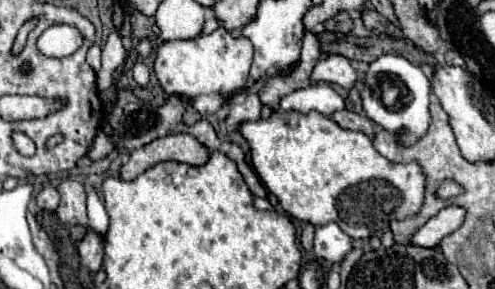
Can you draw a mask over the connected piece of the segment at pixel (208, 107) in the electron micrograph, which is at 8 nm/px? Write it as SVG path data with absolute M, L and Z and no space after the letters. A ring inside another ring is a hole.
M220 26L212 34L200 34L192 40L162 42L156 48L154 74L166 94L186 96L194 100L200 114L212 114L226 104L230 92L244 88L252 66L252 52L250 40Z

